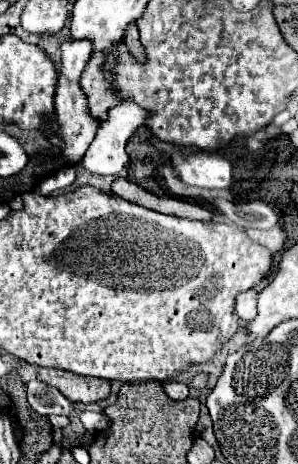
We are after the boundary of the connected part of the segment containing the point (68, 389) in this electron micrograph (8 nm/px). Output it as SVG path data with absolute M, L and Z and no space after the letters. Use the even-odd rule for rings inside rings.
M41 367L39 377L51 387L59 389L65 397L73 399L75 403L95 403L95 401L107 399L111 393L111 381L95 379L95 377L81 377L63 369Z

